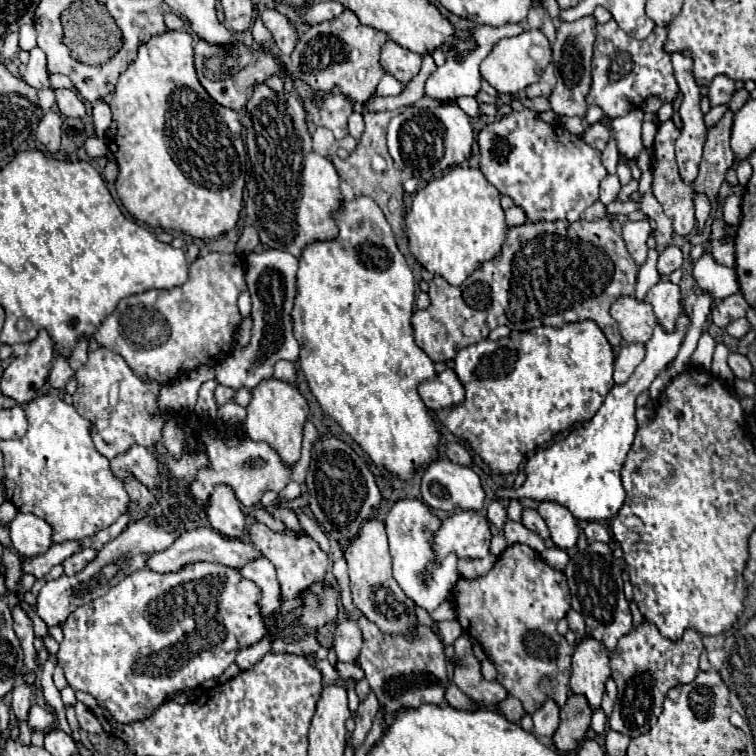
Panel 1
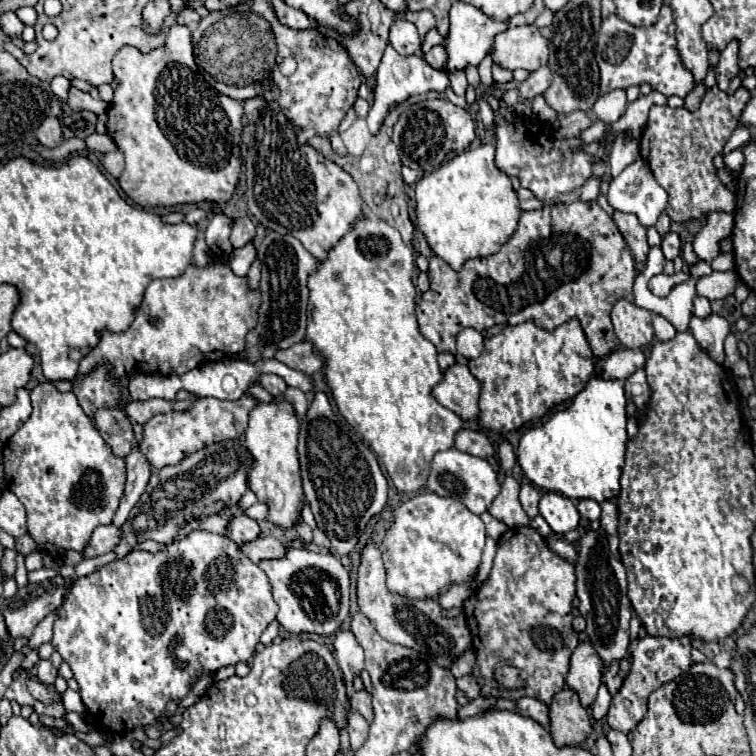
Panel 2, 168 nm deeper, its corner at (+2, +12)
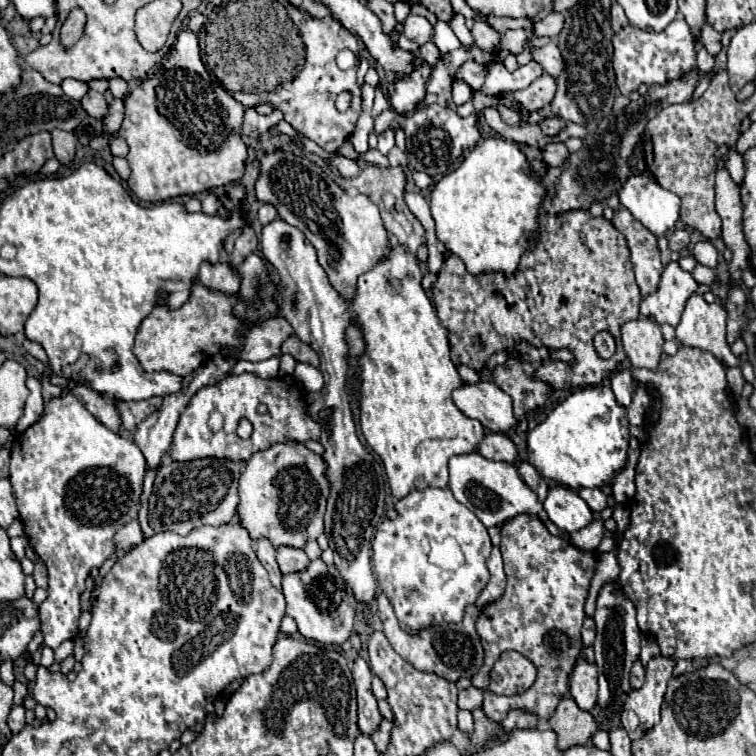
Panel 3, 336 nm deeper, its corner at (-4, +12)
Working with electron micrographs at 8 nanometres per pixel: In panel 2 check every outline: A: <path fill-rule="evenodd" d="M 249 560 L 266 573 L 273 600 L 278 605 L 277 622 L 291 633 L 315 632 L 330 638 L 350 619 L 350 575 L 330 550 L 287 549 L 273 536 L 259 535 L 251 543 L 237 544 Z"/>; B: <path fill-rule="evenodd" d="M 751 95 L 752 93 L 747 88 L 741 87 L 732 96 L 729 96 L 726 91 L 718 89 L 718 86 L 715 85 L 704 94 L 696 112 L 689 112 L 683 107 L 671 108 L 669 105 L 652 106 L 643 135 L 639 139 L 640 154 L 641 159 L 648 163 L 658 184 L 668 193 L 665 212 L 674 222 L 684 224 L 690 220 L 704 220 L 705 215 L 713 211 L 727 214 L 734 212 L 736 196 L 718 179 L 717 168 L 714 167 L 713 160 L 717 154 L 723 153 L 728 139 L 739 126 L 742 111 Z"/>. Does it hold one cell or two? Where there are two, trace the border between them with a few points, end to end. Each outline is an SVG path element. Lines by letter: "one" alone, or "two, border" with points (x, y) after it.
A: two, border (287, 549), (282, 557), (260, 559), (256, 563)
B: one

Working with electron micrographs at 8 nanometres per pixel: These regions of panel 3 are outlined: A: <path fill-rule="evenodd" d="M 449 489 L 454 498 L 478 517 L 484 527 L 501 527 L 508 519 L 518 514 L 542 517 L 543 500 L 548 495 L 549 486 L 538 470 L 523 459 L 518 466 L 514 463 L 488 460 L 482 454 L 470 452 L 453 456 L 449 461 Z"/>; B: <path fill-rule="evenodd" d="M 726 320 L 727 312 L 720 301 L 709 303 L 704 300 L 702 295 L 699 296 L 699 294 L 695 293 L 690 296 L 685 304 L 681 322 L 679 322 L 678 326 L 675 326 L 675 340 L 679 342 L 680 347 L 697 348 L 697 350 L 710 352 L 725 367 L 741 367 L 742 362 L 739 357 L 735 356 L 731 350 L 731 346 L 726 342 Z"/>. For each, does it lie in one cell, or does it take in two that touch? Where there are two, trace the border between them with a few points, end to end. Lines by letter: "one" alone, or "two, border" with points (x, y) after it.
A: two, border (517, 466), (517, 472), (521, 479), (542, 501)
B: one

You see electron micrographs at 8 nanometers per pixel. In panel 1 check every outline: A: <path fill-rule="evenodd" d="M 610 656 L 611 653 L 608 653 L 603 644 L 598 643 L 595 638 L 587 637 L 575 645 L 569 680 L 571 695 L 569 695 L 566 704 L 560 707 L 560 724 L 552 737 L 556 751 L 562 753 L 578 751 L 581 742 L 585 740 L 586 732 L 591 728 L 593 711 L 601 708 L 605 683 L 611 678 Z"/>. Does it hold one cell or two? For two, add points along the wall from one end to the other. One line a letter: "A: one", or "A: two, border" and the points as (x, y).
A: two, border (571, 693), (583, 695), (593, 710)

